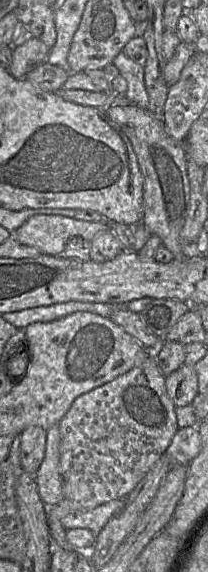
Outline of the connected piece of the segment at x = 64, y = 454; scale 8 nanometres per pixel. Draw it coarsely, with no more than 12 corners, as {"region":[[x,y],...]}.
{"region":[[154,351],[59,423],[62,519],[125,498],[176,406]]}

